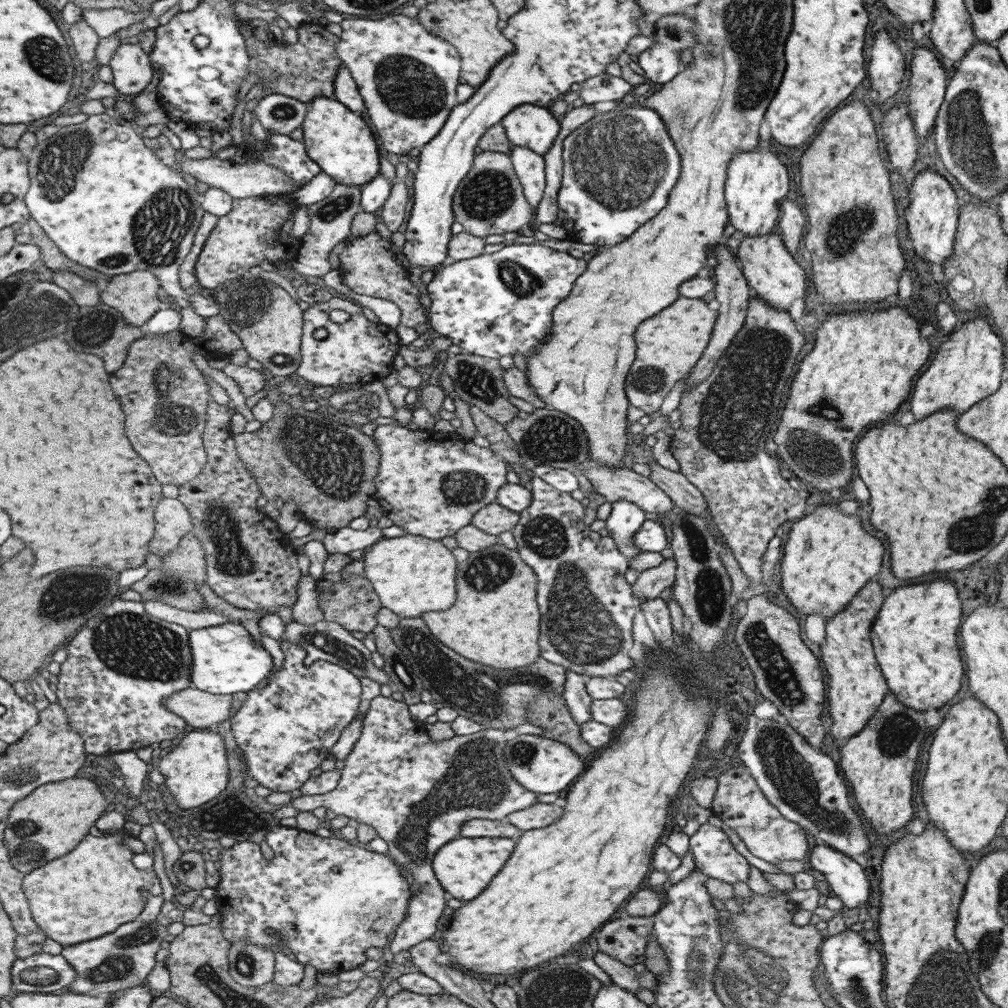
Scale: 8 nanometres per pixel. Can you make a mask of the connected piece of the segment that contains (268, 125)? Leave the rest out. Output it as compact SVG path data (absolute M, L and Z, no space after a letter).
M270 93L255 104L251 114L259 120L264 130L289 134L295 128L299 128L309 107L309 102L299 102L282 94Z

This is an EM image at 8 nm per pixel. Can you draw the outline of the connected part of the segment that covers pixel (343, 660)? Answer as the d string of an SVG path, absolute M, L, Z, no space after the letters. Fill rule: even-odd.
M321 619L319 622L314 622L310 625L304 625L297 621L291 621L284 624L283 632L281 633L279 643L290 642L299 648L302 648L307 658L311 660L323 660L325 662L331 662L334 665L345 667L351 674L354 674L357 678L366 676L381 684L390 684L388 676L382 671L381 668L375 668L371 662L370 653L360 640L351 637L349 631L346 631L334 622L327 622Z

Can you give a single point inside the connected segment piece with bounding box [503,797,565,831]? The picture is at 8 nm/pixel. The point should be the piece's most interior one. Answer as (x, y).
(539, 815)

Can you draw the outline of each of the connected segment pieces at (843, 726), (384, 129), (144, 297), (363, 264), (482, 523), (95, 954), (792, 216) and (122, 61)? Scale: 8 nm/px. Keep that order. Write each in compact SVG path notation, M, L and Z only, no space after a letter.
M877 578L869 579L843 610L826 619L824 644L819 647L827 674L825 690L829 704L828 713L832 720L829 734L838 744L847 741L865 726L888 693L870 643L870 630L881 605L881 587Z
M398 13L396 15L388 15L383 19L371 20L365 17L344 17L339 23L341 26L341 33L334 44L337 58L343 64L344 68L349 70L356 89L361 95L364 106L364 117L367 119L369 126L373 130L375 139L382 153L385 155L391 154L404 154L408 153L411 148L421 148L426 142L429 142L430 138L433 138L434 134L438 133L438 130L443 126L449 110L451 110L457 103L455 102L455 86L459 84L460 76L460 58L458 50L449 44L445 39L439 38L437 35L429 34L429 31L425 30L425 27L416 19L409 18L405 15Z
M147 270L117 274L107 280L105 290L100 293L100 303L117 310L125 324L142 328L151 315L162 308L159 289L159 281Z
M375 231L365 236L349 234L343 240L343 250L338 254L338 271L351 292L395 304L400 311L401 326L415 328L419 324L427 324L427 310L419 304L420 293L409 281L409 270L396 264L394 255L389 240L381 238Z
M493 502L477 510L471 517L470 523L485 534L497 536L500 532L511 530L518 520L517 512Z
M135 918L99 938L71 946L62 945L60 955L76 972L76 977L62 992L98 996L141 984L156 962L155 952L170 938L165 928L165 925L157 923L156 920L143 922Z
M783 199L780 204L780 217L776 222L777 233L782 240L783 246L791 257L795 258L797 245L801 240L801 232L805 226L805 213L795 205L795 202Z
M121 44L109 60L112 84L123 95L139 94L151 80L152 66L147 54L137 44Z

